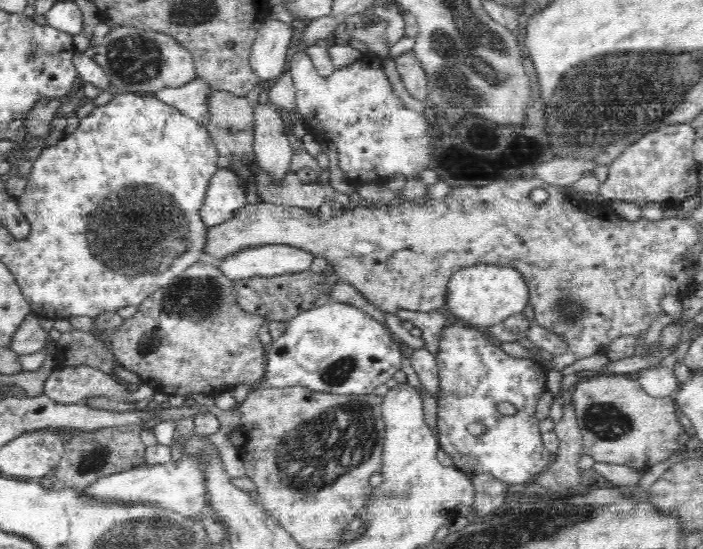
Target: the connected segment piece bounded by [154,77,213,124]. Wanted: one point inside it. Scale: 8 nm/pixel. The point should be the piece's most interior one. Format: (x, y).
(192, 99)

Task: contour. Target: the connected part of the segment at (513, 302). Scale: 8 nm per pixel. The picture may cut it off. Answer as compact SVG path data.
M478 263L462 268L450 277L444 310L451 318L470 324L470 327L486 329L503 322L506 317L522 313L528 302L529 288L518 269L509 265Z

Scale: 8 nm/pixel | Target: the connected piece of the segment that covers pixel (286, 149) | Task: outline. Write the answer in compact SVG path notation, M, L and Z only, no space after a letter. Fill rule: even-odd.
M256 104L253 108L254 144L252 151L258 165L280 184L289 172L293 150L285 132L285 125L277 107L269 104Z

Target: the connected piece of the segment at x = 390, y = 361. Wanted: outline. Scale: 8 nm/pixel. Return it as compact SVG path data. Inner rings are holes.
M331 301L287 321L283 336L267 350L264 388L302 385L335 395L367 395L401 369L402 348L385 324L355 306Z

